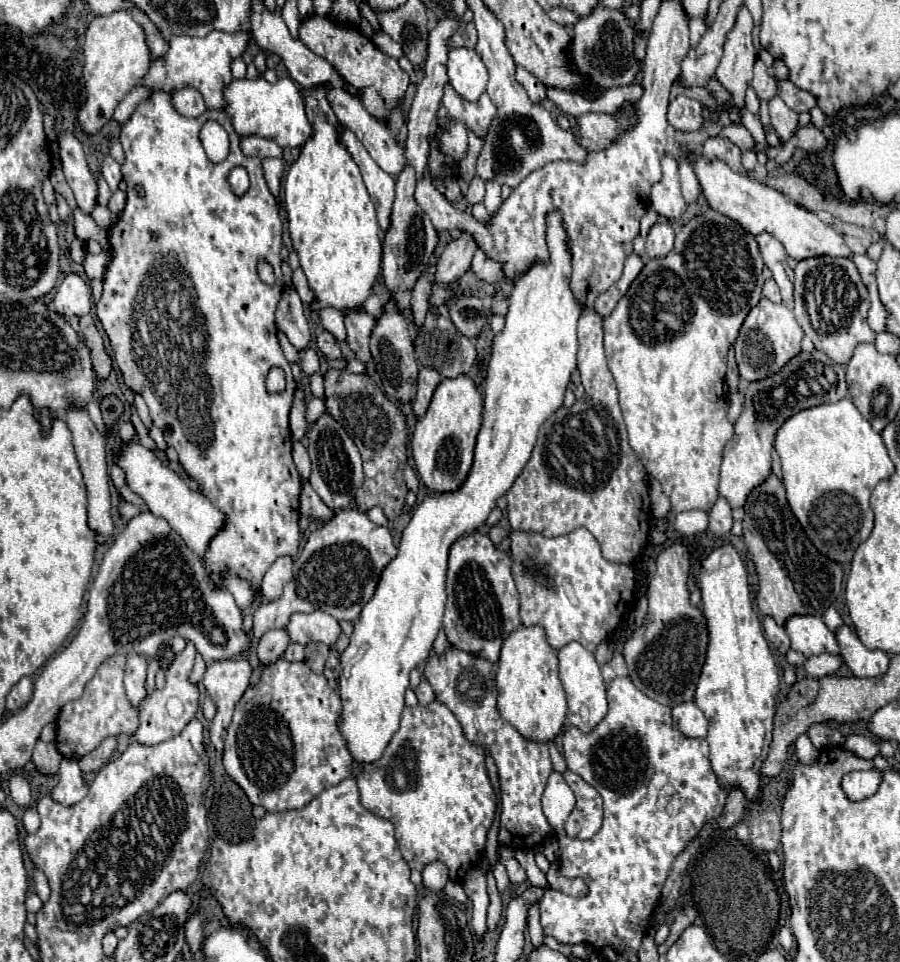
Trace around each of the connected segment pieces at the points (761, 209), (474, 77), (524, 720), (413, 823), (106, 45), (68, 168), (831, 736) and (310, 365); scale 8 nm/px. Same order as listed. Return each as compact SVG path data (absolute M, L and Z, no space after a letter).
M690 154L690 162L694 166L694 172L698 176L698 182L702 186L702 192L704 192L710 208L736 220L750 234L754 234L754 236L758 236L762 232L772 234L774 238L778 238L782 242L784 250L794 260L806 260L810 256L852 258L852 252L850 252L848 244L844 242L844 236L838 230L834 230L834 226L822 222L812 210L794 204L788 196L780 194L778 190L774 190L762 182L748 178L746 174L732 172L724 162L718 162L718 160L706 162L700 154Z
M454 48L448 54L448 84L466 102L474 102L486 90L488 72L474 50Z
M518 626L504 640L496 672L498 710L524 738L554 740L566 720L566 694L558 678L556 650L550 648L542 626Z
M434 700L426 706L418 704L414 708L404 708L400 728L386 746L384 756L364 766L358 776L358 788L362 806L394 824L402 858L412 870L422 870L428 862L438 860L446 864L450 880L460 880L470 868L480 864L486 834L496 814L496 794L486 772L484 750L464 736L460 722L442 702Z
M118 10L110 16L96 16L86 30L84 44L84 90L86 102L80 106L78 122L86 134L96 134L112 114L120 100L146 76L150 68L150 50L146 46L144 28L138 26L130 12Z
M62 130L58 136L58 146L60 146L60 162L64 168L64 176L76 196L78 208L84 214L90 214L96 206L98 186L88 170L88 162L84 156L82 144L72 132Z
M812 724L808 730L808 736L818 750L824 746L842 746L846 742L842 732L828 724Z
M306 348L306 350L304 350L304 356L302 356L300 366L302 366L302 372L304 372L306 376L310 376L310 374L318 372L320 368L318 368L318 354L316 354L316 350Z

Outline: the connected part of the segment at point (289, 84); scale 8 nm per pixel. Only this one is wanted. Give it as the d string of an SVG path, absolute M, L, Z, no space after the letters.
M264 78L258 80L234 80L224 90L224 98L228 102L226 112L232 118L232 126L240 136L262 136L272 138L282 148L296 148L302 146L312 136L312 124L304 114L302 96L290 78L280 78L276 84L266 82Z

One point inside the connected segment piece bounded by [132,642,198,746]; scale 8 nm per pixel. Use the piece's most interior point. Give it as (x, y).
(163, 714)

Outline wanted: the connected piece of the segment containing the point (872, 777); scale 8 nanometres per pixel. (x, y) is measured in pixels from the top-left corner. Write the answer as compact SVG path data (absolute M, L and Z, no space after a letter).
M878 770L870 772L850 772L842 778L842 790L846 792L848 800L866 800L874 792L878 792L878 786L882 782L882 774Z

